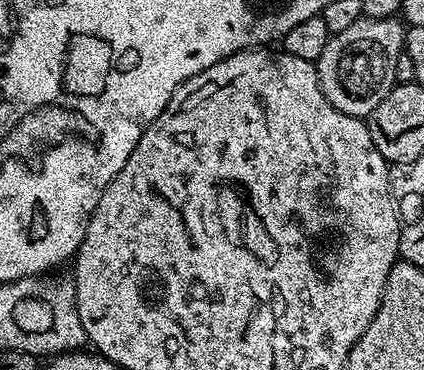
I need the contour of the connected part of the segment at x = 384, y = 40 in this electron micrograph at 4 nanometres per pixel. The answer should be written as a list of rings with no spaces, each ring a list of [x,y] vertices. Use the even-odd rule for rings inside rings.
[[[361,17],[350,28],[329,37],[326,49],[316,61],[316,75],[322,88],[322,96],[355,118],[367,119],[369,114],[386,100],[393,86],[397,85],[396,62],[404,52],[405,23],[399,17]]]

